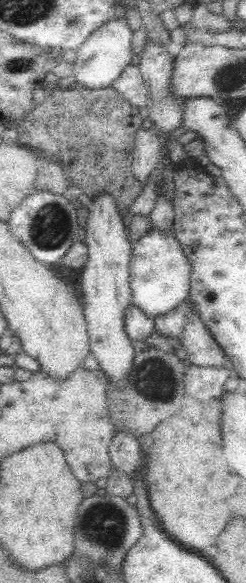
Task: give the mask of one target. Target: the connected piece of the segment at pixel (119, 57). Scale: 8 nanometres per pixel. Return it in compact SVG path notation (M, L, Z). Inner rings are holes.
M125 18L113 19L105 23L99 30L91 33L88 40L76 51L74 78L76 84L83 84L91 89L104 89L131 64L133 58L132 46L133 30Z

